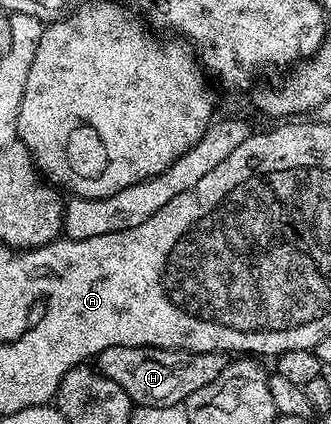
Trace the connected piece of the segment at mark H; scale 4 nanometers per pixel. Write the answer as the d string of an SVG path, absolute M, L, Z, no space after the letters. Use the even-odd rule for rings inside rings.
M118 344L95 357L97 371L111 378L111 382L119 382L134 405L143 408L182 405L195 391L215 382L228 363L228 355L223 352L187 352L174 348L136 348Z

